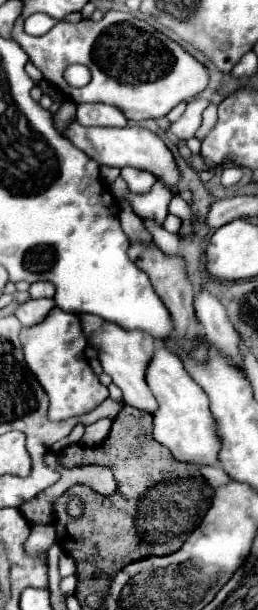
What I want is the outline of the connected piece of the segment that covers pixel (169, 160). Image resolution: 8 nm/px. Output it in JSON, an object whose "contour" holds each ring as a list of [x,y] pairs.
{"contour":[[[73,122],[65,132],[65,138],[69,138],[77,148],[81,148],[87,156],[97,160],[103,166],[115,166],[115,168],[145,168],[147,172],[153,172],[153,176],[169,190],[175,190],[181,178],[181,172],[177,168],[177,162],[171,154],[171,150],[163,144],[163,140],[153,134],[151,130],[143,126],[125,126],[125,128],[83,128],[79,122]]]}

